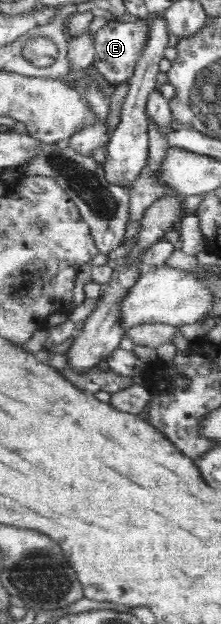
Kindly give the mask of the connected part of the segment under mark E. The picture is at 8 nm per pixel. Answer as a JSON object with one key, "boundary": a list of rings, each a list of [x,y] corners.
{"boundary":[[[150,18],[139,19],[138,22],[108,21],[108,24],[95,34],[95,55],[92,59],[95,70],[113,86],[117,86],[120,79],[128,80],[146,48],[149,32]]]}

